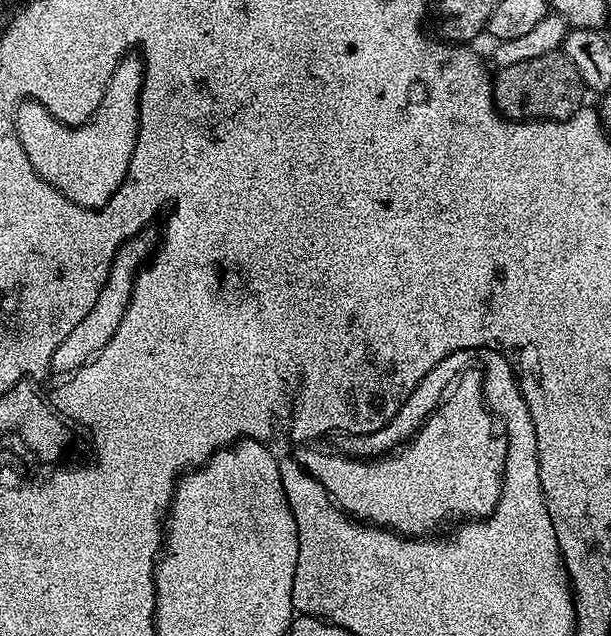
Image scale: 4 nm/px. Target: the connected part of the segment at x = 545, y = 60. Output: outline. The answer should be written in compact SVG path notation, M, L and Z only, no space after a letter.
M561 52L533 56L533 60L521 60L517 64L502 67L493 78L491 91L495 108L512 122L560 122L573 116L584 105L585 87L577 68Z

